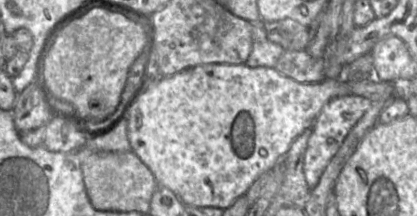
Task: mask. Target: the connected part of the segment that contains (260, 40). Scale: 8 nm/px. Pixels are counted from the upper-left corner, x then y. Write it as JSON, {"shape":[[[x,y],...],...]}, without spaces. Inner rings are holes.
{"shape":[[[249,21],[252,25],[252,48],[245,65],[248,67],[274,68],[280,56],[285,52],[283,47],[267,38],[264,21]]]}

